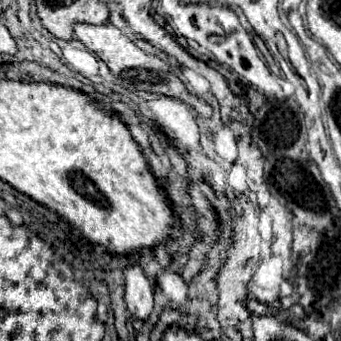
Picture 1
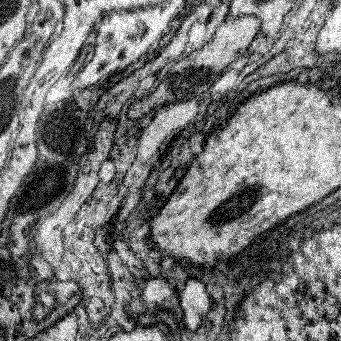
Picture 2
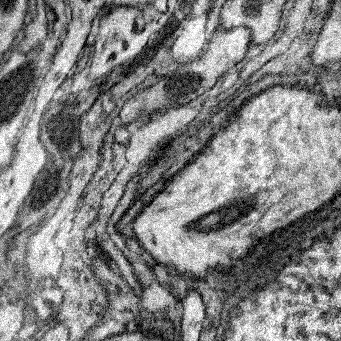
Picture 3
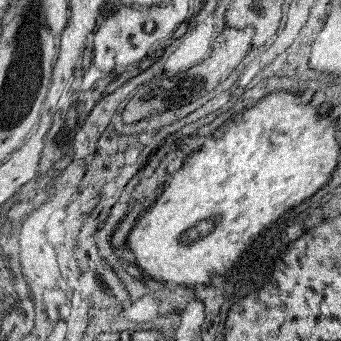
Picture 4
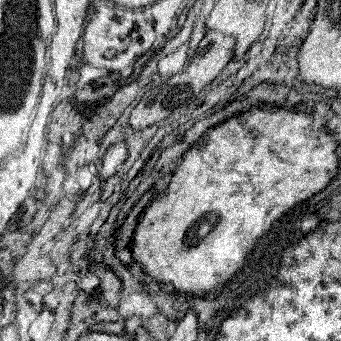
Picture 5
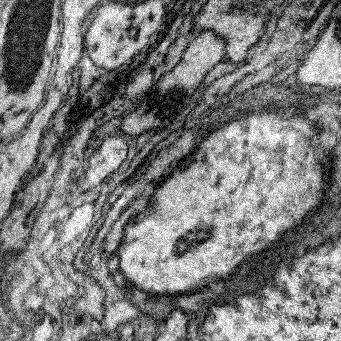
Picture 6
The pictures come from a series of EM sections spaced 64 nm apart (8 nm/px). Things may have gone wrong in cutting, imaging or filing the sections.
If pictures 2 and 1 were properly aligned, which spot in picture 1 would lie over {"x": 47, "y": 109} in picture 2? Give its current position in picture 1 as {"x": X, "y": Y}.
{"x": 292, "y": 106}

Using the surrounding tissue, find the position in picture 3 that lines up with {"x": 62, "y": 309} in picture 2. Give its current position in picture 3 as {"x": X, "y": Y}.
{"x": 60, "y": 314}

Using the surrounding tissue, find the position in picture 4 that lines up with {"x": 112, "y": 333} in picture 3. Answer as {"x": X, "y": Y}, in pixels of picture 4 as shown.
{"x": 109, "y": 340}

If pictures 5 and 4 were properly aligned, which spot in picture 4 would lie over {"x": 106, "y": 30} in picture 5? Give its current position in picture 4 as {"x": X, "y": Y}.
{"x": 116, "y": 25}

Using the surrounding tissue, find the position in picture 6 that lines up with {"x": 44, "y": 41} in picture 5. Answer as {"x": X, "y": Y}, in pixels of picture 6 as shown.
{"x": 52, "y": 48}

